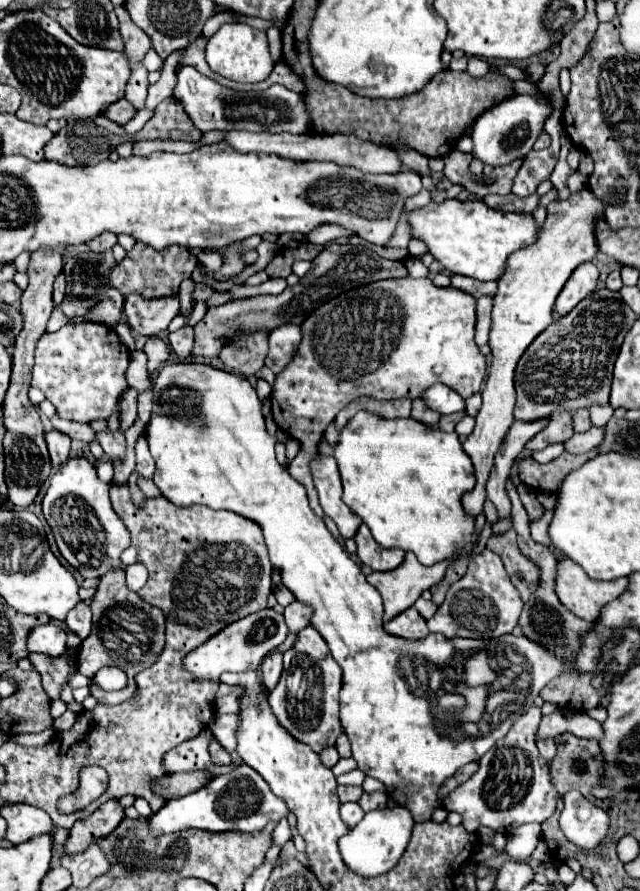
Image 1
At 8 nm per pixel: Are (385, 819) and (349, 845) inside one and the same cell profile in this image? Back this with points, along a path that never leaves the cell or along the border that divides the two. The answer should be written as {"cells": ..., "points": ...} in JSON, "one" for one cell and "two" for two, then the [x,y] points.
{"cells":"one","points":[[364,846]]}

